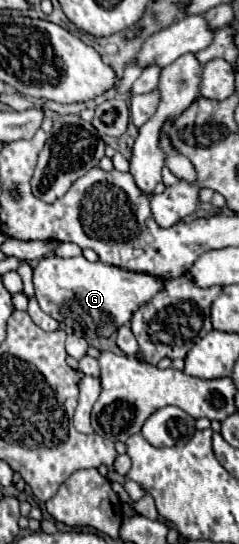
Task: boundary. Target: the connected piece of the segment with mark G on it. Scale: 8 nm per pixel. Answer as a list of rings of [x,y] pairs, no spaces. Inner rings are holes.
[[[49,254],[33,270],[35,294],[45,294],[45,298],[37,298],[41,310],[53,316],[57,322],[73,328],[75,334],[89,338],[113,336],[131,320],[133,312],[161,292],[167,282],[169,278],[149,276],[147,272],[129,272],[101,260],[89,262],[83,256],[65,260]]]

